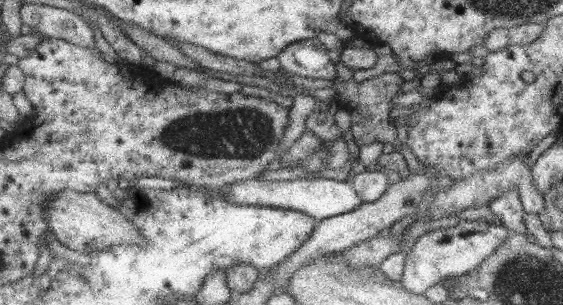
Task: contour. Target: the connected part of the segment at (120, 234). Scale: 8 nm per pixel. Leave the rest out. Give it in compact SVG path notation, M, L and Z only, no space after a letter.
M63 190L53 194L45 206L47 223L56 238L76 252L91 254L117 244L143 244L145 236L118 209L104 203L92 192Z

